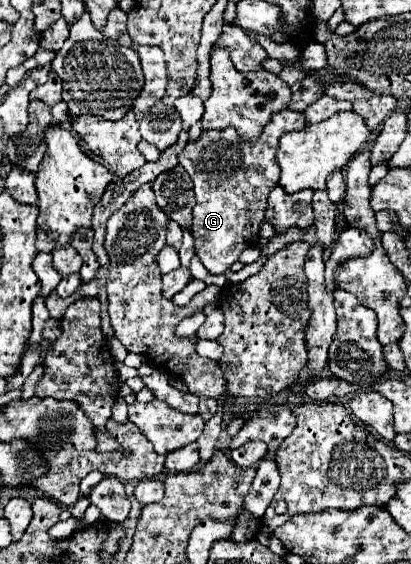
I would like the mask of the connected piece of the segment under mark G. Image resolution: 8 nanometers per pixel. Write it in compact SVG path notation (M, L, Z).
M281 110L265 124L257 140L243 140L233 126L223 130L201 132L197 140L187 142L179 154L179 164L191 176L197 204L193 208L191 234L195 238L195 256L211 274L221 274L231 268L245 248L257 246L259 226L265 220L265 206L269 192L277 186L279 170L275 152L279 138L285 132L305 128L301 112Z

